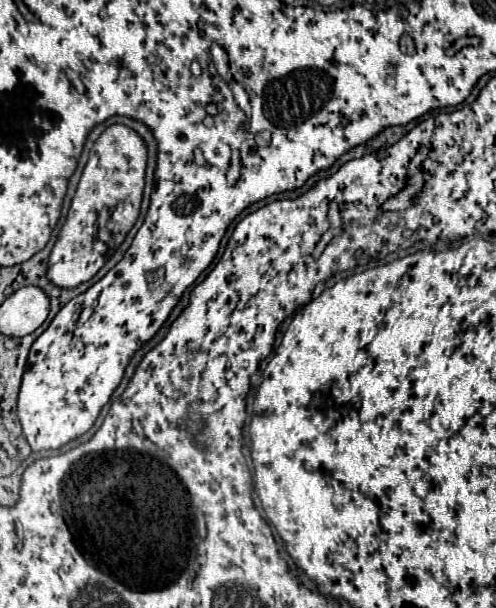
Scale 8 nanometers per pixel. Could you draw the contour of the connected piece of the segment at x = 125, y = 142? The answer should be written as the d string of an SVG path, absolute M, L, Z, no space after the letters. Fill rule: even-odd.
M117 123L101 133L89 153L89 161L81 175L77 193L71 201L67 221L61 227L49 257L47 275L51 283L63 289L77 287L79 283L89 281L105 265L105 259L115 244L113 239L121 243L121 239L131 231L139 217L145 187L145 169L147 145L137 131ZM103 207L111 207L111 219L109 209ZM108 221L111 234L107 229ZM117 235L121 235L121 239L117 239Z

